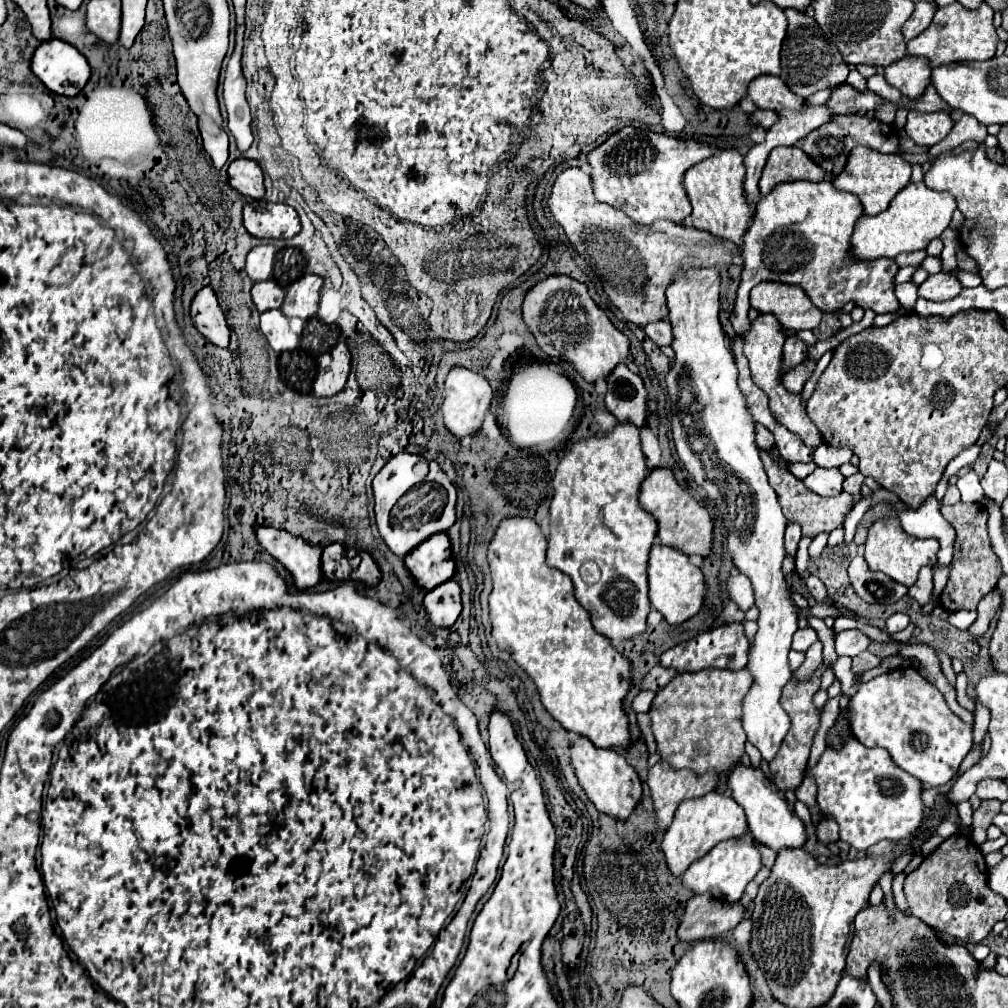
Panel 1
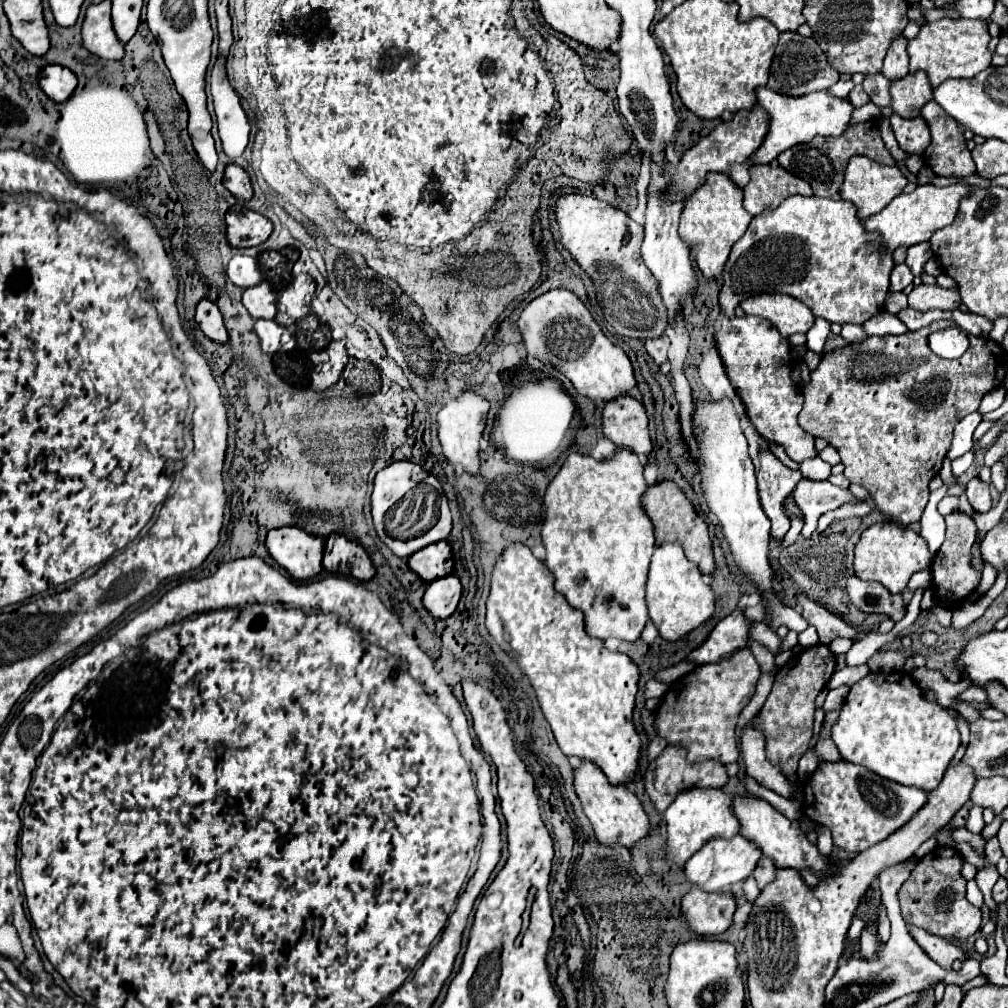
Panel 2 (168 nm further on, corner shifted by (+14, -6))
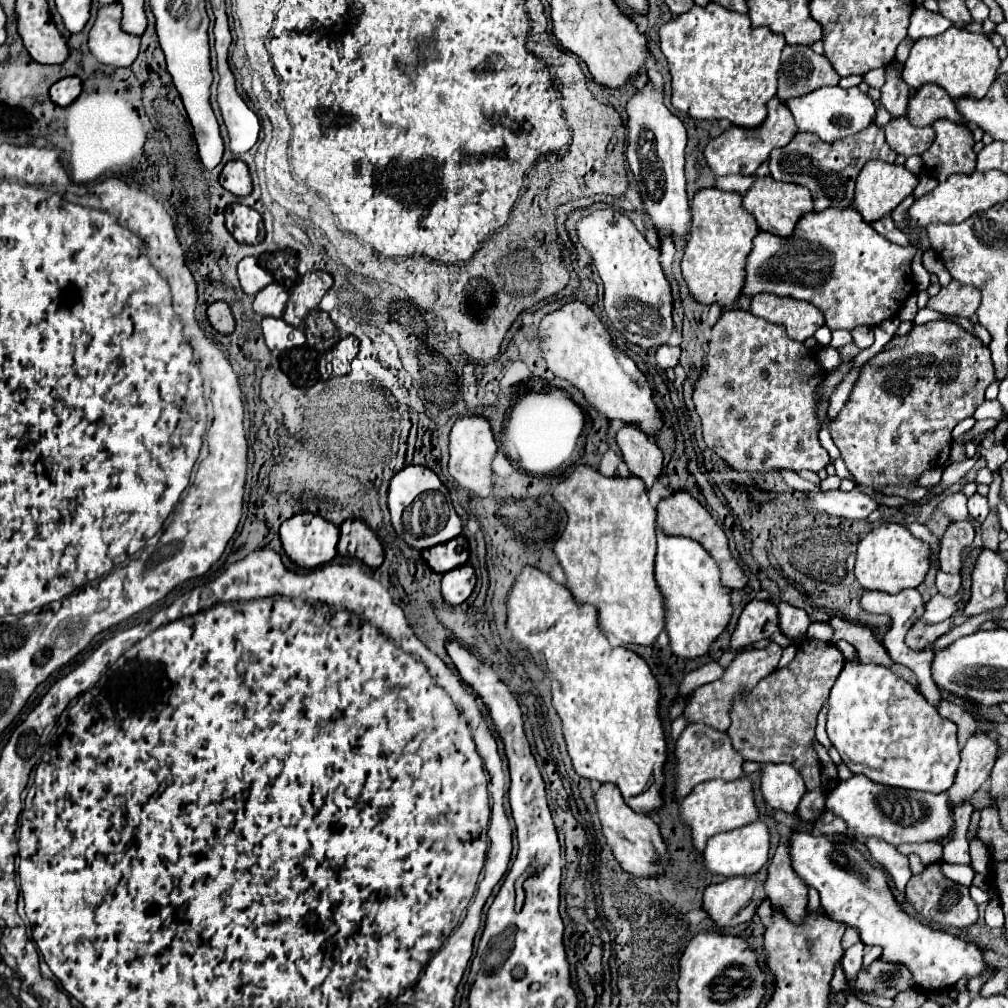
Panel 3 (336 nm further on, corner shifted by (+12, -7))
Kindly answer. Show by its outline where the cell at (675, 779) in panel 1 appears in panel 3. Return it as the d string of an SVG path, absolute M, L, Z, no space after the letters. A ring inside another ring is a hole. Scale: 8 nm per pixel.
M692 723L688 725L680 739L676 741L676 749L674 749L674 797L676 799L684 799L690 789L694 789L698 783L710 781L710 779L724 779L724 781L732 781L742 777L742 763L744 759L732 749L730 737L722 731L716 731L704 723Z

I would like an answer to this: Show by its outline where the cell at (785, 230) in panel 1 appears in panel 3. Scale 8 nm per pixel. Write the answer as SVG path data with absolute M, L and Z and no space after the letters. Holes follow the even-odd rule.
M828 207L820 213L810 211L800 217L800 221L794 227L794 233L790 237L772 235L766 231L758 231L758 235L752 239L752 251L746 259L746 277L742 287L742 297L754 297L758 293L772 293L772 295L788 295L794 299L802 299L818 307L824 317L826 325L834 329L854 329L858 325L876 327L884 319L898 313L904 297L908 299L914 281L910 273L910 263L914 259L912 247L900 247L890 243L886 237L882 237L870 223L862 221L862 217L852 207ZM822 253L830 255L830 267L822 267Z

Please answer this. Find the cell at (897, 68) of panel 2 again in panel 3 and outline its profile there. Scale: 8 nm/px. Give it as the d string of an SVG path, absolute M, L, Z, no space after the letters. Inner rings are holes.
M890 63L886 67L886 83L884 83L884 87L880 91L882 91L880 101L892 113L892 117L906 115L910 87L902 81L902 73L896 69L894 63Z

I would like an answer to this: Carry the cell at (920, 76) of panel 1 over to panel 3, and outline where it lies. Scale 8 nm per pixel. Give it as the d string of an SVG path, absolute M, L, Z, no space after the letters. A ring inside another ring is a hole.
M922 85L908 101L908 121L914 127L928 127L936 119L952 119L962 121L958 115L952 97L940 89L940 85Z

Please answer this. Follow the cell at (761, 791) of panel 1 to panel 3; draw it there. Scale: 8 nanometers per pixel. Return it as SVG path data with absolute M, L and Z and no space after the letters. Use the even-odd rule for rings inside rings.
M792 831L790 835L790 859L796 875L820 893L822 909L836 921L856 927L864 945L880 945L882 959L892 963L908 965L916 979L916 989L944 991L954 987L960 975L976 977L986 969L982 951L972 941L954 937L950 933L935 930L908 917L892 897L886 883L886 875L872 867L858 849L848 841L828 839L824 835L810 835L802 831Z

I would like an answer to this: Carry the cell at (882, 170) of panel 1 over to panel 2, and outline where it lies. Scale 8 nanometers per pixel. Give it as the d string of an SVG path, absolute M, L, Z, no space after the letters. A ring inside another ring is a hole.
M852 156L848 162L848 168L846 168L846 178L844 178L840 196L858 208L856 216L860 220L866 220L868 216L880 212L892 198L902 194L906 184L908 184L908 178L904 176L904 172L898 166L882 166L866 156Z

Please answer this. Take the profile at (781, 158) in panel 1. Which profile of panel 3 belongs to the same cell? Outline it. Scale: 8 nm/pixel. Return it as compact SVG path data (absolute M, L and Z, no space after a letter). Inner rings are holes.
M766 175L766 177L754 177L754 185L744 195L742 207L758 221L760 229L788 237L788 235L792 235L796 221L804 213L812 211L812 197L810 197L810 191L802 185L780 183L780 181L772 179L770 175Z

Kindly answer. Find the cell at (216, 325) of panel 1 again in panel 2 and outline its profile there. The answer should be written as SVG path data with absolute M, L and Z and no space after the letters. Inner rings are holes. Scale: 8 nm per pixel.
M202 300L198 306L196 306L196 322L200 326L200 330L214 342L218 344L224 344L228 342L228 332L226 332L226 326L224 326L224 320L222 320L222 314L218 310L216 304L212 304L210 300Z

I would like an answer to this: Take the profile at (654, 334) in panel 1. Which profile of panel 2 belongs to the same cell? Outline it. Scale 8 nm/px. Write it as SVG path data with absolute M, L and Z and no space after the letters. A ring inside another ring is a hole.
M662 336L662 338L654 338L654 340L646 340L646 350L648 354L656 360L656 364L664 364L668 360L668 346L670 346L670 340L668 336Z

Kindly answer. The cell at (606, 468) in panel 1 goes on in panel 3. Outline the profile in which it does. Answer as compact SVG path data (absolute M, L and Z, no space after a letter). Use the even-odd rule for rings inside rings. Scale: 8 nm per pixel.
M576 465L574 473L560 481L554 499L566 511L568 523L554 545L554 553L564 569L568 589L578 605L592 605L598 611L598 627L606 635L616 635L622 643L650 645L664 629L662 595L654 581L656 555L656 509L650 505L646 485L640 477L606 477L594 467Z

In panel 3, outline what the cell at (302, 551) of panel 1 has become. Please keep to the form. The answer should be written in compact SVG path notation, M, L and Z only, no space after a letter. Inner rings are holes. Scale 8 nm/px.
M298 513L280 527L284 553L302 569L316 569L330 563L336 555L338 535L336 525L312 513Z

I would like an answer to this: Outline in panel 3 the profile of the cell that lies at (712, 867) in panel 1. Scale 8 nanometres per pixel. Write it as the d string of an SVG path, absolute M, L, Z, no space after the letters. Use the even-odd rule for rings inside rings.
M754 821L746 827L728 833L718 833L708 841L702 855L704 855L704 865L710 873L724 877L750 877L768 861L768 849L770 849L768 827L762 821Z

